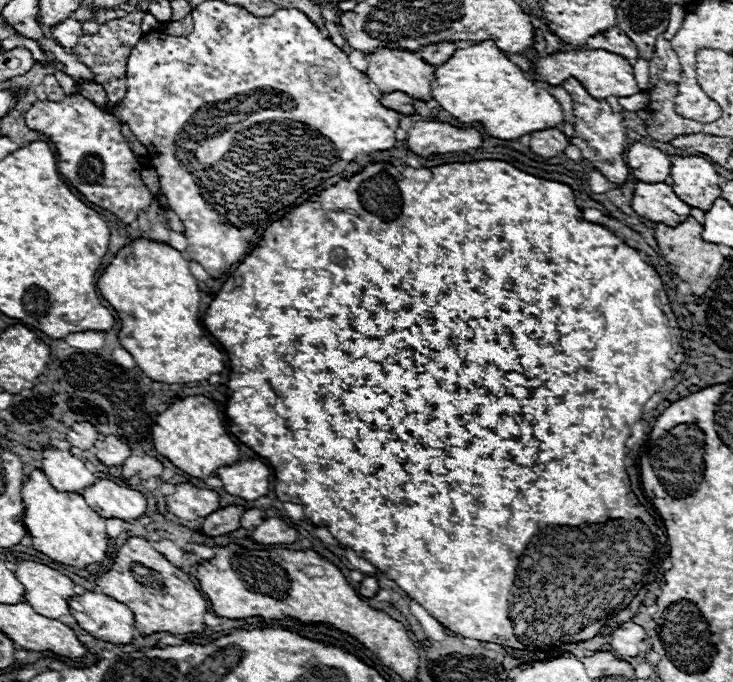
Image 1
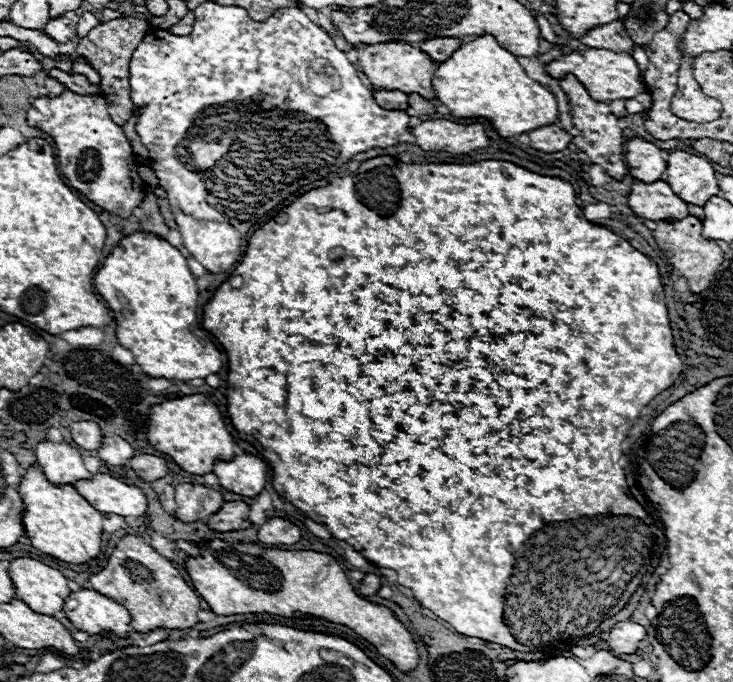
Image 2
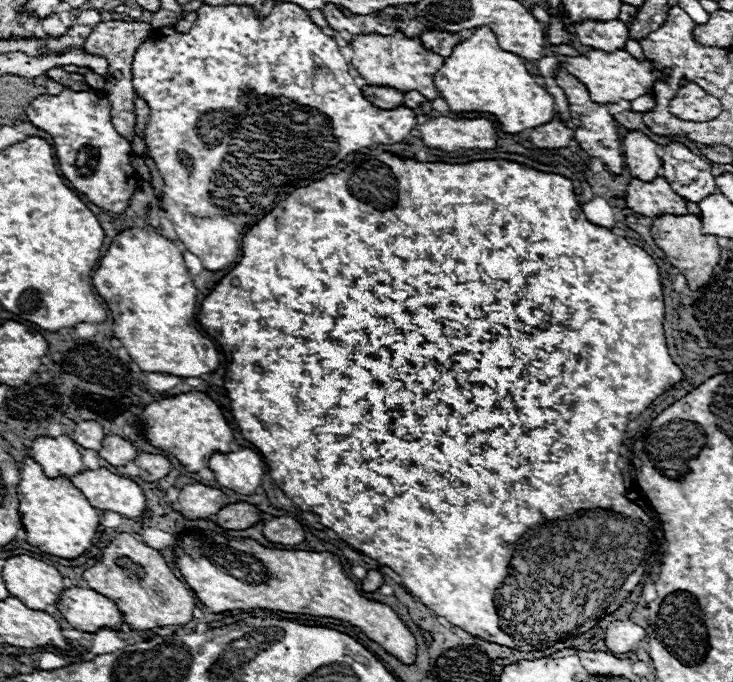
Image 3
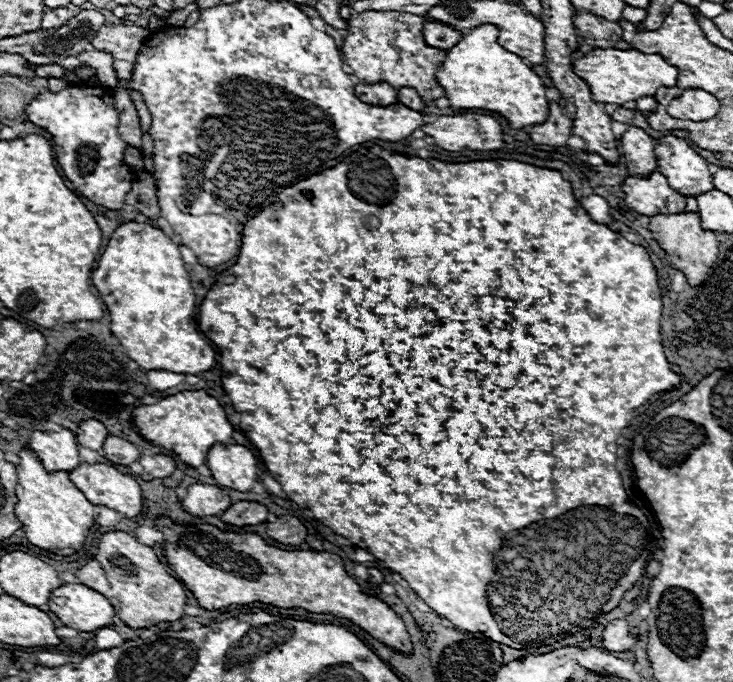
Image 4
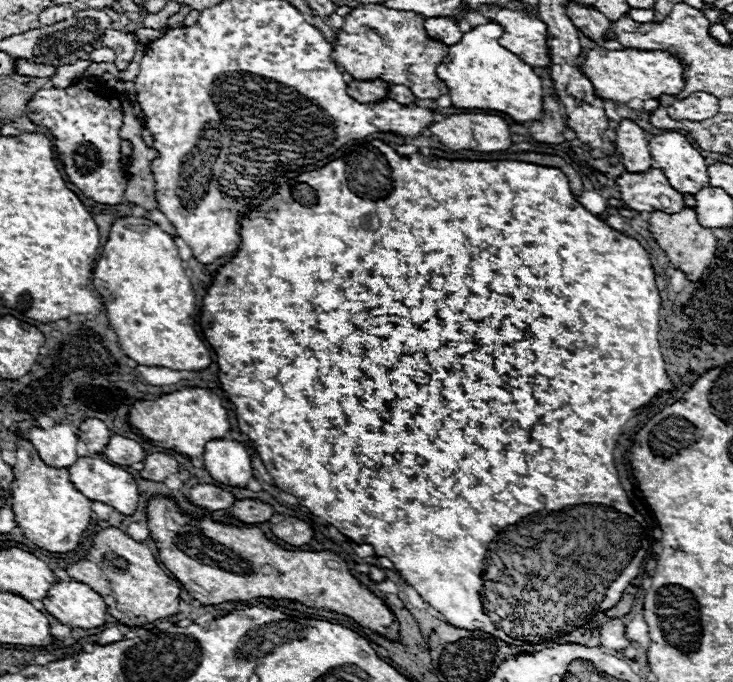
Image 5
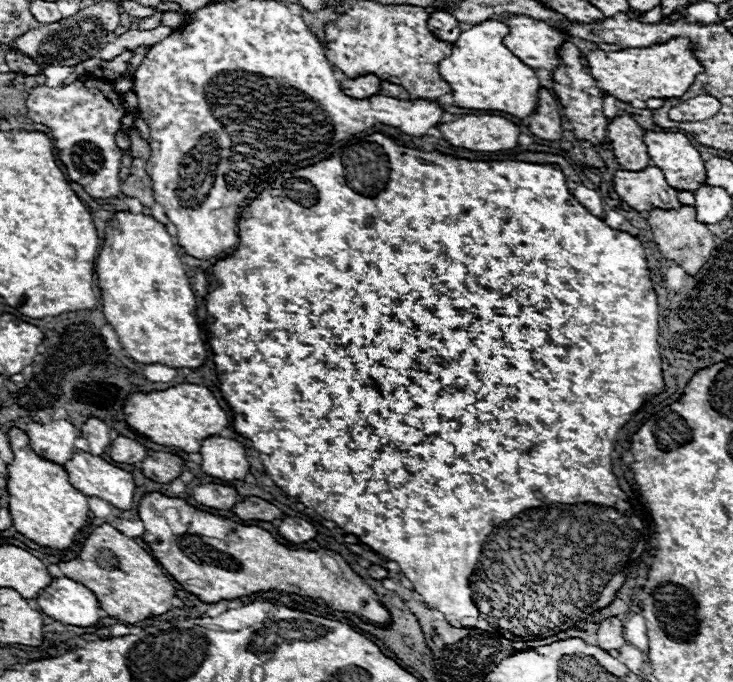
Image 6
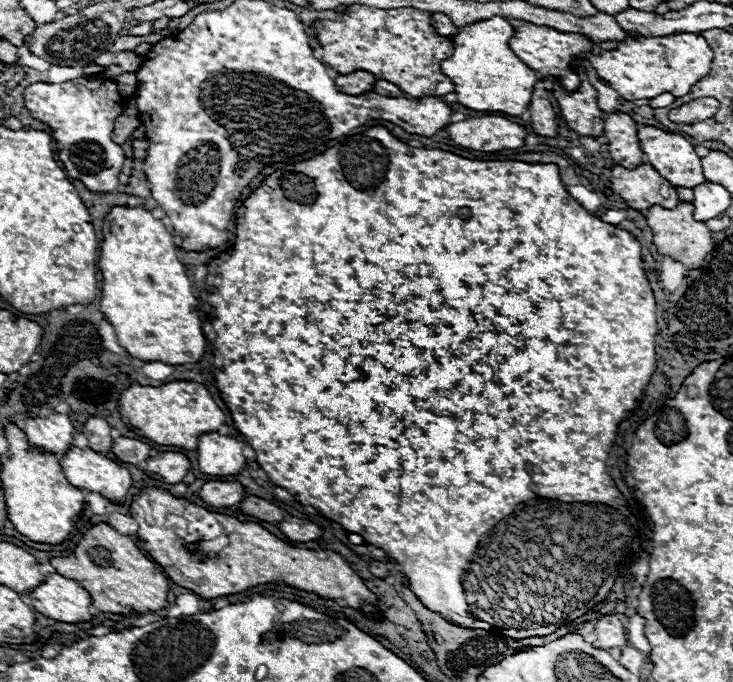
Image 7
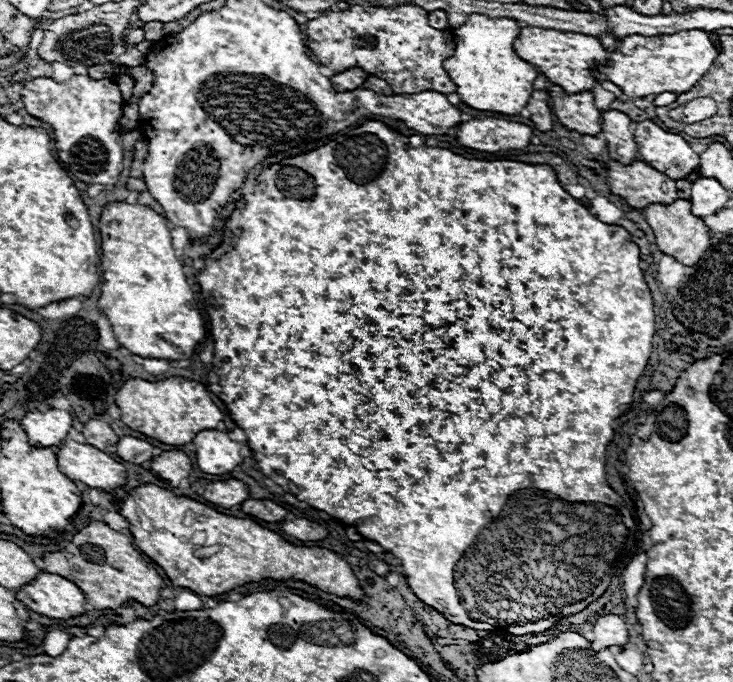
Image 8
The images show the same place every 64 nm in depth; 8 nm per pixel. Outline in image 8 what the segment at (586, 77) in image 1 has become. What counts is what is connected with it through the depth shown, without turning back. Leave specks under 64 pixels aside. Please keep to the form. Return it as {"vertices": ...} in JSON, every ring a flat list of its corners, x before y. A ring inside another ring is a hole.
{"vertices":[[684,30,666,36,626,36,614,52,608,52,608,62,598,64,598,70,606,74,628,98,644,98,660,92,674,92,676,96,688,92,704,72,712,66,716,58,716,48,710,42,708,32]]}

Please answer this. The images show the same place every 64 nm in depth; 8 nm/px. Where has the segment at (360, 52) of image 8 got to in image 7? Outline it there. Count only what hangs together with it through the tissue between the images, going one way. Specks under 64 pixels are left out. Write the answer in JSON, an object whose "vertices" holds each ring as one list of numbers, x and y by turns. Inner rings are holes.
{"vertices":[[352,4,344,12,334,14,330,20,318,20,314,22,314,32,318,36,318,42,324,50,322,60,334,68,336,72,372,72,378,80,388,80,396,84,404,94,410,98,420,98,420,96,444,96,448,92,454,92,452,80,440,72,440,62,452,56,454,44,450,38,442,38,436,34,436,30,430,26,430,12,418,10,418,8,372,8,364,4]]}

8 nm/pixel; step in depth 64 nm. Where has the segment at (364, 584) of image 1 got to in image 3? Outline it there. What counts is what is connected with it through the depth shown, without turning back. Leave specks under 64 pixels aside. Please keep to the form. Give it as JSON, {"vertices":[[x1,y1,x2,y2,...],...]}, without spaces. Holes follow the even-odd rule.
{"vertices":[[368,570,368,576,362,580,362,592,376,592,384,584,382,574,378,570]]}

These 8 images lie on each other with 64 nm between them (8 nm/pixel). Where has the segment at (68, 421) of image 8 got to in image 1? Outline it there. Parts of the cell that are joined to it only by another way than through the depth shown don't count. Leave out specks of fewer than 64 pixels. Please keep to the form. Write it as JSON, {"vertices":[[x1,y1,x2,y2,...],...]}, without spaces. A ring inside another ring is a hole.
{"vertices":[[44,448,42,472,48,476,50,484,60,492,82,492,96,482,96,476,84,466,82,460,72,456,68,450,48,450]]}

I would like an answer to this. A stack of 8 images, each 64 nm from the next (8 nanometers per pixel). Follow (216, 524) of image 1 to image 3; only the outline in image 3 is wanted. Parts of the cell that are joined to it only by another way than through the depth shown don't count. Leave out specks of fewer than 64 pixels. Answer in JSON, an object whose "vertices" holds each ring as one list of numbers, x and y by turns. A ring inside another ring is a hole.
{"vertices":[[246,502,226,504,216,516,214,522,224,530,246,530,258,522,256,506]]}

